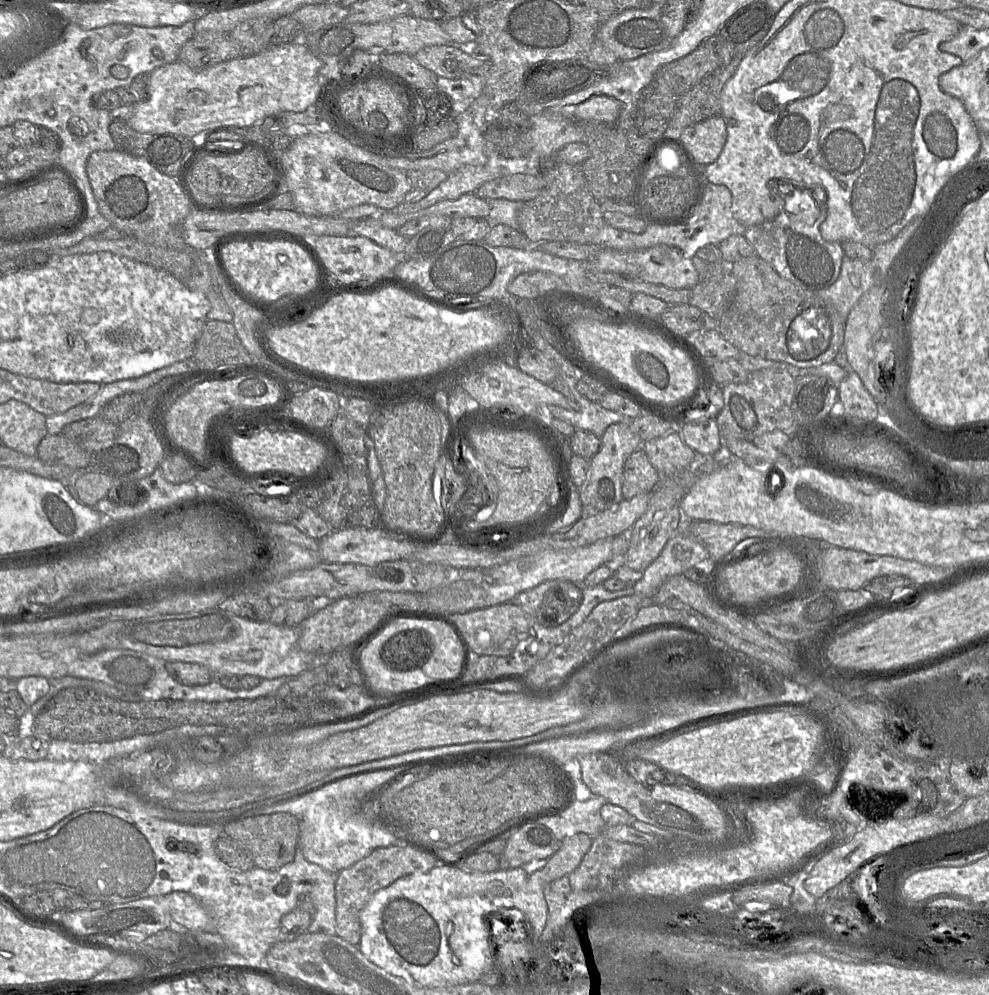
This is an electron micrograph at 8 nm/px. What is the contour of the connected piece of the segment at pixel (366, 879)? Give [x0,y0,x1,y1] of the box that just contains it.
[335,844,435,946]

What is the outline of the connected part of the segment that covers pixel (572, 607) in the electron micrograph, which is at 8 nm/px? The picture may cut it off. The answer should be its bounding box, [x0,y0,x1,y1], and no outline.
[536,581,581,627]

